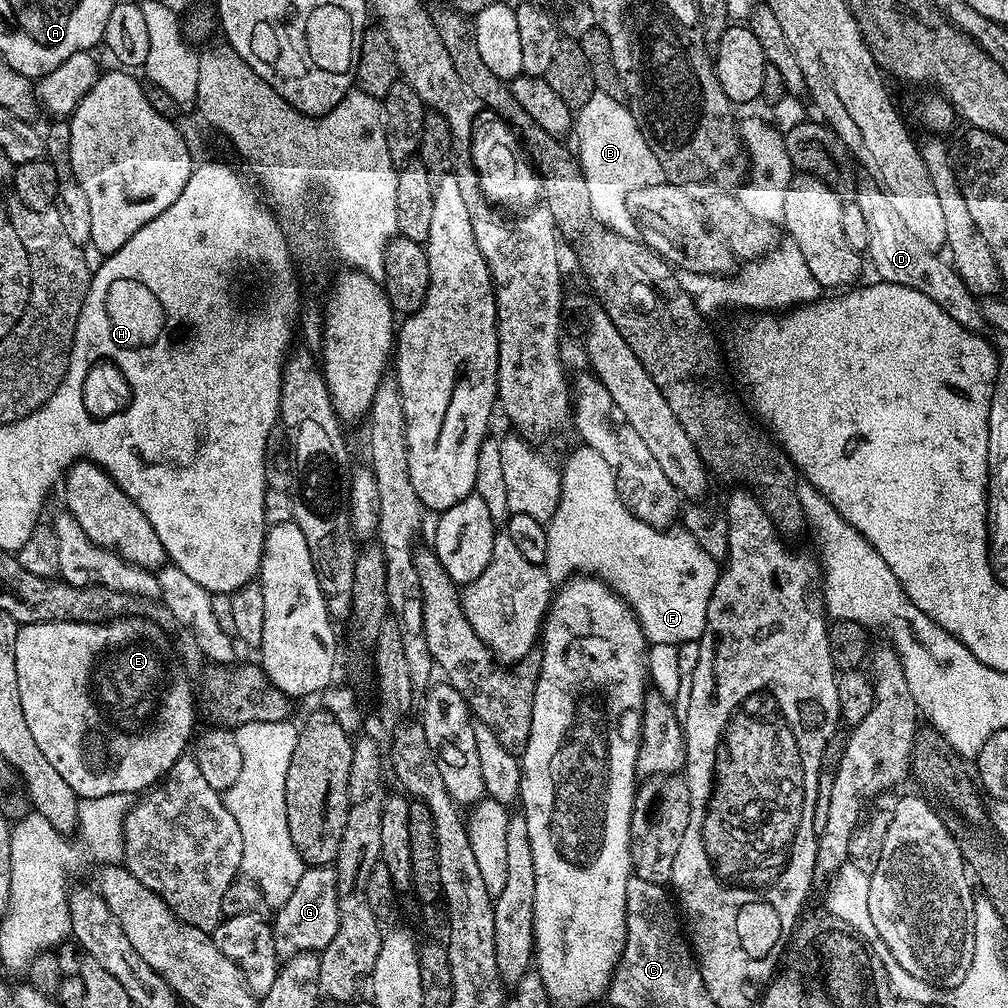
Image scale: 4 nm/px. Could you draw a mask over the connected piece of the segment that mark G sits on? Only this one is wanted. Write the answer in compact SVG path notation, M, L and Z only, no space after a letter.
M305 867L302 878L298 878L298 886L294 886L294 894L286 898L282 907L275 909L274 916L276 920L271 921L274 946L281 958L303 952L323 952L330 942L334 942L334 934L338 934L340 911L335 867Z

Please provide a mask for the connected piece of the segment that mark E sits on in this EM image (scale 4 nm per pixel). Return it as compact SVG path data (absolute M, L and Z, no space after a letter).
M124 615L101 623L44 621L17 627L14 642L14 666L18 666L18 694L22 694L22 710L26 713L26 726L30 726L30 734L34 734L34 742L38 742L42 754L46 754L50 766L54 766L54 770L62 774L62 779L70 786L70 790L74 790L81 798L94 798L123 792L143 793L159 785L167 777L174 762L178 762L178 758L189 751L190 741L193 739L192 727L196 724L196 716L198 717L194 684L191 679L188 681L189 669L182 663L180 653L174 647L173 637L145 616Z

